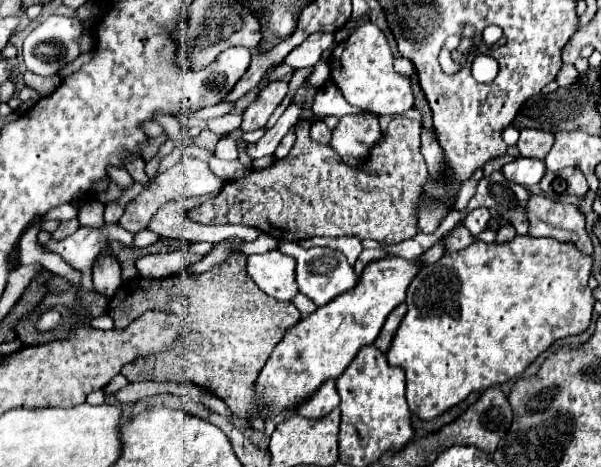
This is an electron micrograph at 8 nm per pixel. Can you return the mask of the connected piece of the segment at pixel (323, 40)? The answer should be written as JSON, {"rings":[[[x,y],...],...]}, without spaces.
{"rings":[[[312,33],[308,41],[304,41],[300,47],[292,49],[292,53],[284,59],[286,65],[294,69],[314,67],[320,61],[320,55],[324,49],[334,47],[334,35],[332,33]]]}

